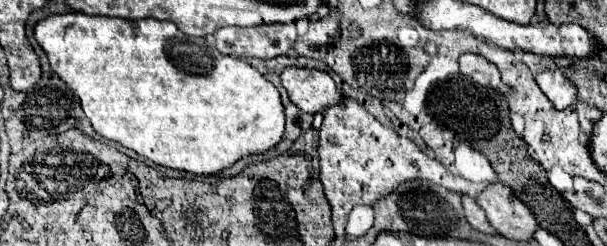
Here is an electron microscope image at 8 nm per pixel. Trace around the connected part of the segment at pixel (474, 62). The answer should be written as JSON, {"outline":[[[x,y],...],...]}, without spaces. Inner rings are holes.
{"outline":[[[466,52],[464,58],[466,60],[462,60],[462,56],[460,56],[460,60],[458,60],[460,72],[464,76],[470,76],[474,82],[478,82],[482,86],[488,86],[488,88],[494,88],[494,90],[498,88],[500,72],[498,72],[498,68],[494,68],[494,64],[490,60],[482,58],[478,54],[472,54],[472,52]],[[462,62],[464,62],[464,66],[462,66]]]}

